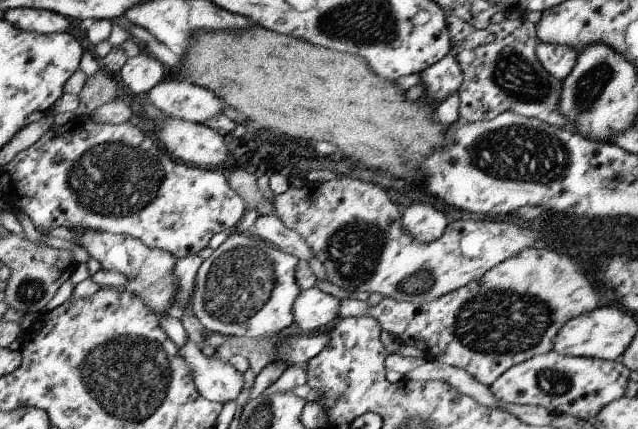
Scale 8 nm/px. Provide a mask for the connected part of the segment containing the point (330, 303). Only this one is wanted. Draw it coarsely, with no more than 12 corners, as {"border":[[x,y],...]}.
{"border":[[300,291],[294,325],[308,335],[340,315],[340,297]]}

